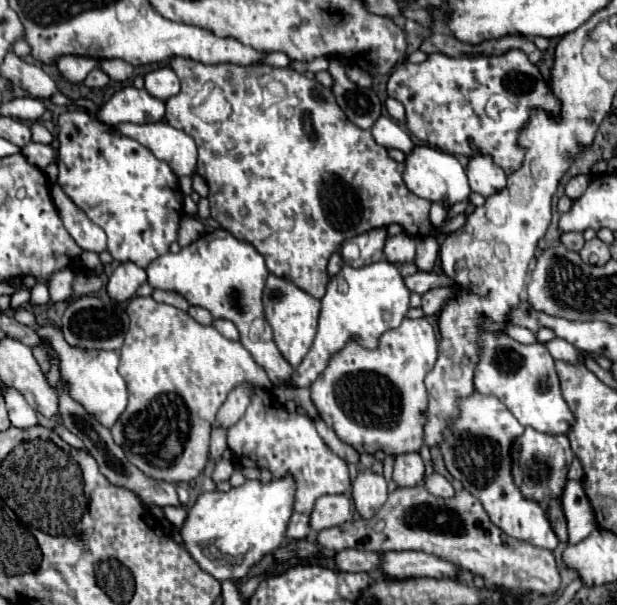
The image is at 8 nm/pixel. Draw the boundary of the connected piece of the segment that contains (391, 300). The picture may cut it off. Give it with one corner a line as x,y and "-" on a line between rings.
380,260
362,268
344,266
328,282
326,294
322,298
318,332
310,352
294,372
294,386
310,386
324,372
330,358
340,352
350,340
356,340
364,348
378,348
380,336
400,326
402,318
408,312
408,300
410,290
404,286
404,280
398,274
396,266
392,266
388,260

